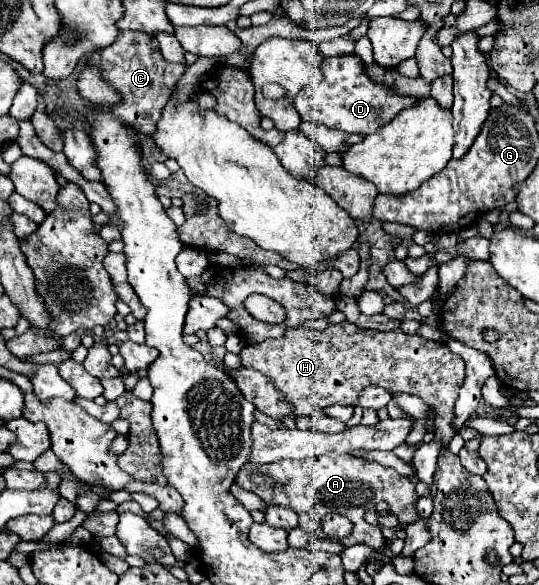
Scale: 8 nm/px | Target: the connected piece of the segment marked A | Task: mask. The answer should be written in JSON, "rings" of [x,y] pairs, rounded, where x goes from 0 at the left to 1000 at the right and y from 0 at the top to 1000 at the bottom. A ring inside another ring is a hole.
{"rings":[[[612,773],[612,776],[568,783],[568,786],[516,786],[505,793],[486,793],[475,803],[471,800],[460,803],[453,793],[438,814],[438,827],[449,831],[453,838],[471,841],[475,848],[482,848],[494,862],[519,862],[519,865],[542,868],[557,885],[557,899],[583,916],[601,913],[597,885],[609,875],[631,875],[631,879],[646,882],[657,896],[657,906],[646,920],[631,923],[638,933],[679,930],[690,937],[712,937],[709,903],[690,899],[675,889],[675,879],[709,855],[720,858],[724,875],[738,885],[742,896],[753,899],[753,896],[764,896],[776,889],[772,858],[779,848],[772,844],[768,827],[761,824],[757,814],[742,814],[731,800],[705,797],[701,790],[679,790],[679,786],[649,779],[649,776]],[[464,807],[490,807],[490,810],[505,814],[516,831],[471,831],[464,824]]]}

